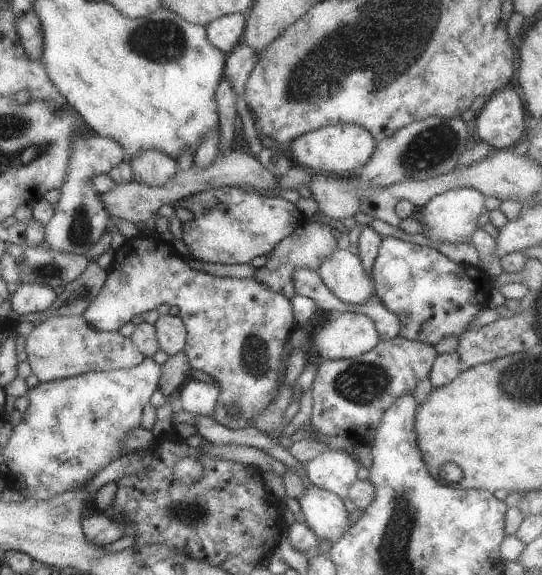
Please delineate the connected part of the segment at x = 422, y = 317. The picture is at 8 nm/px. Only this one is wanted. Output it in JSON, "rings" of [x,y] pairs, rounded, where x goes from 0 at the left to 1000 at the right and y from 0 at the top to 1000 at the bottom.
{"rings":[[[703,410],[694,447],[685,464],[685,482],[692,489],[690,510],[703,520],[703,527],[732,548],[740,572],[732,584],[777,597],[803,600],[817,586],[845,586],[860,576],[876,546],[895,534],[897,515],[902,506],[899,480],[889,473],[873,473],[865,463],[838,457],[814,443],[804,433],[780,426],[738,419],[729,412]]]}

